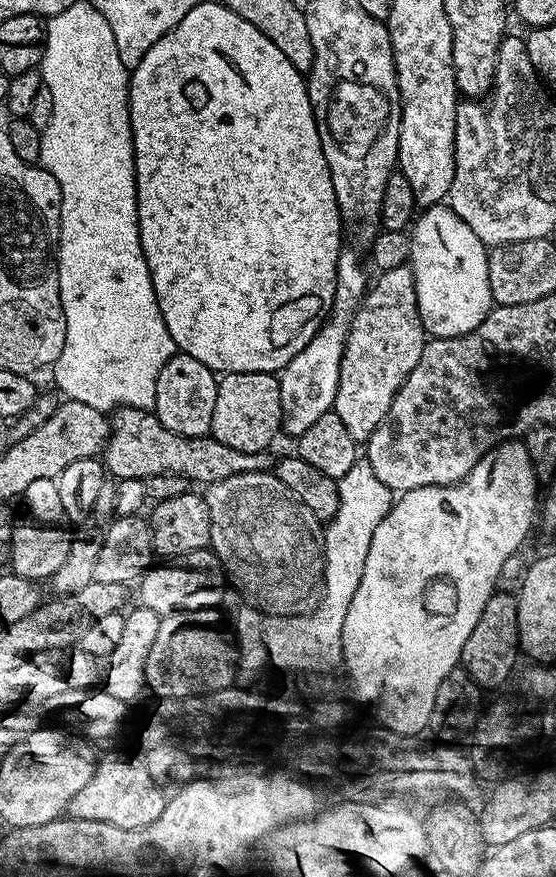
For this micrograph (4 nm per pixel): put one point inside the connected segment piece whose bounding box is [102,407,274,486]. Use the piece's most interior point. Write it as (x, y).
(139, 447)

